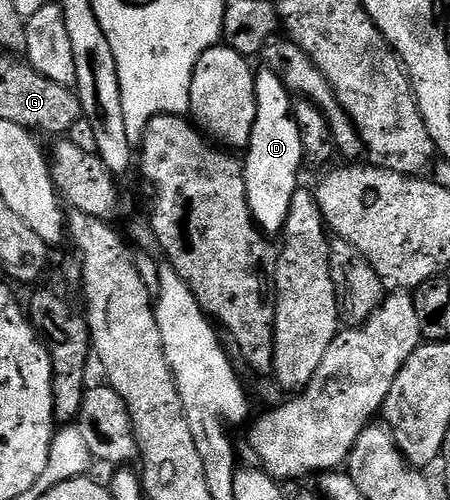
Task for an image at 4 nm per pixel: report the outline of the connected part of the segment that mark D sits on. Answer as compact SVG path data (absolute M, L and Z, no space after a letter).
M266 67L255 75L255 102L257 119L253 123L251 143L245 153L243 174L251 218L264 234L282 234L289 215L289 203L300 188L299 168L304 168L301 135L293 116L293 97L287 88Z

